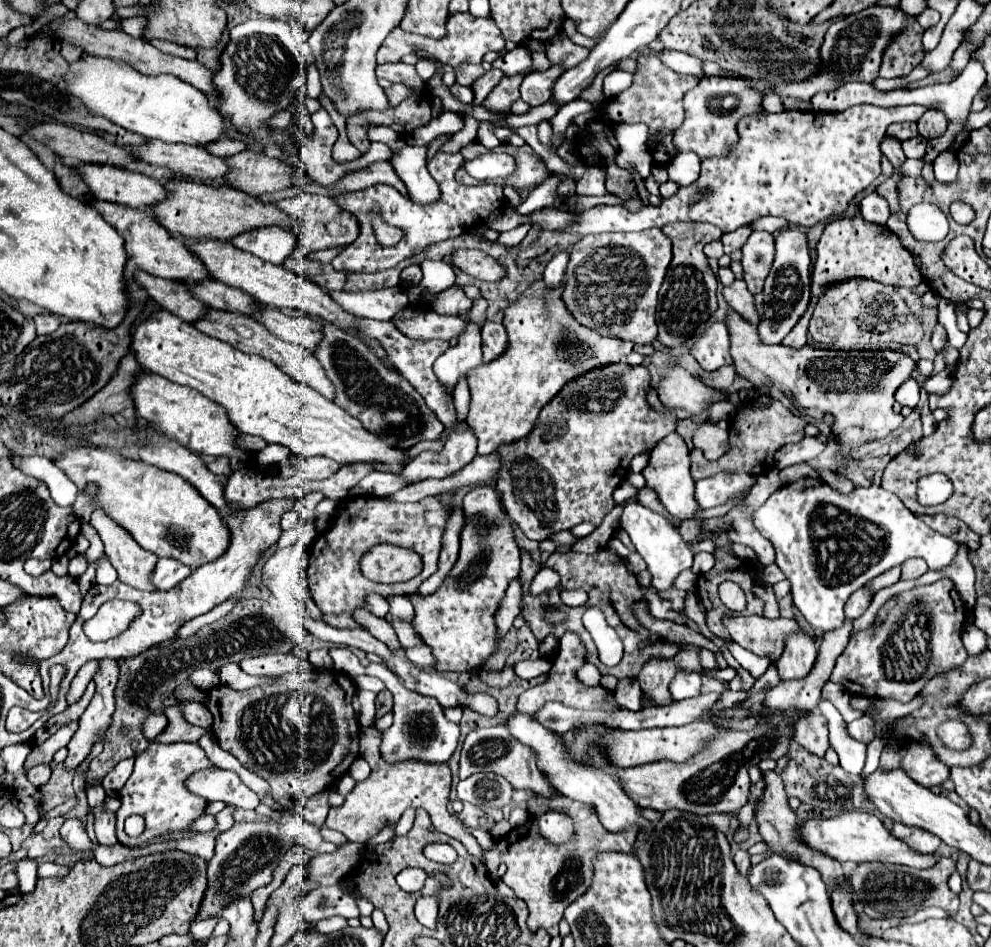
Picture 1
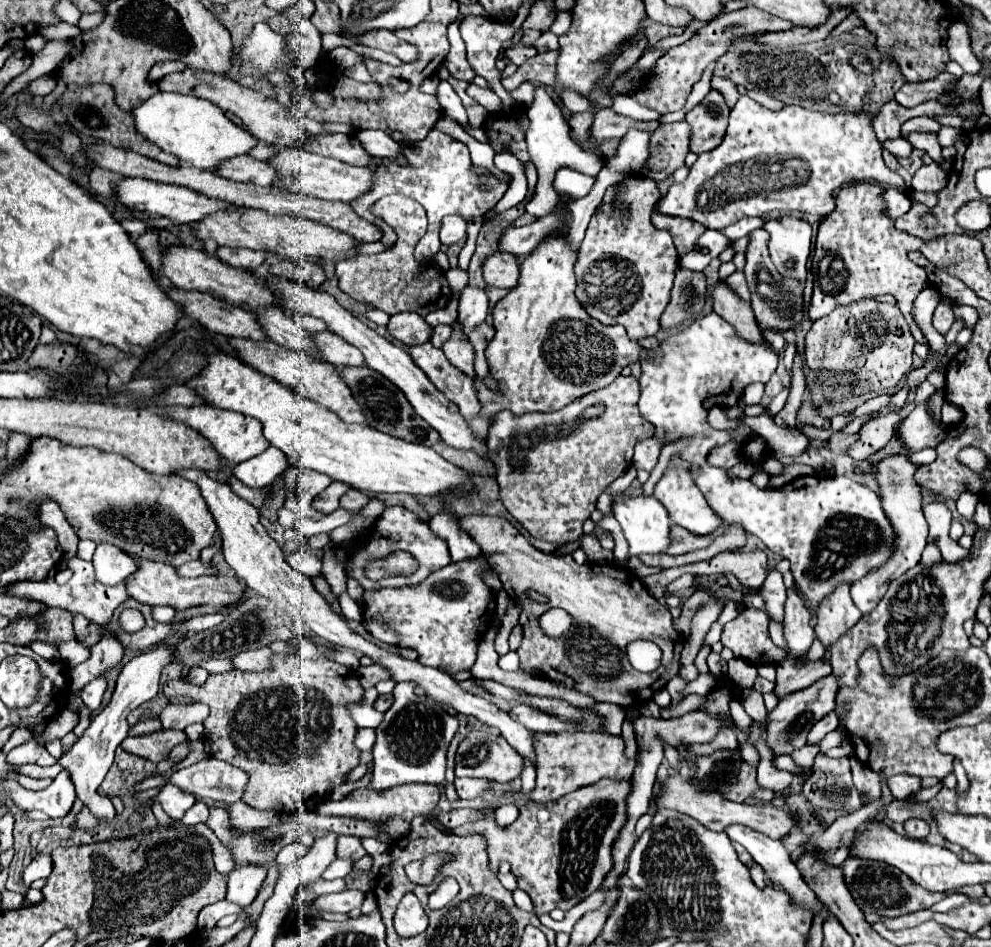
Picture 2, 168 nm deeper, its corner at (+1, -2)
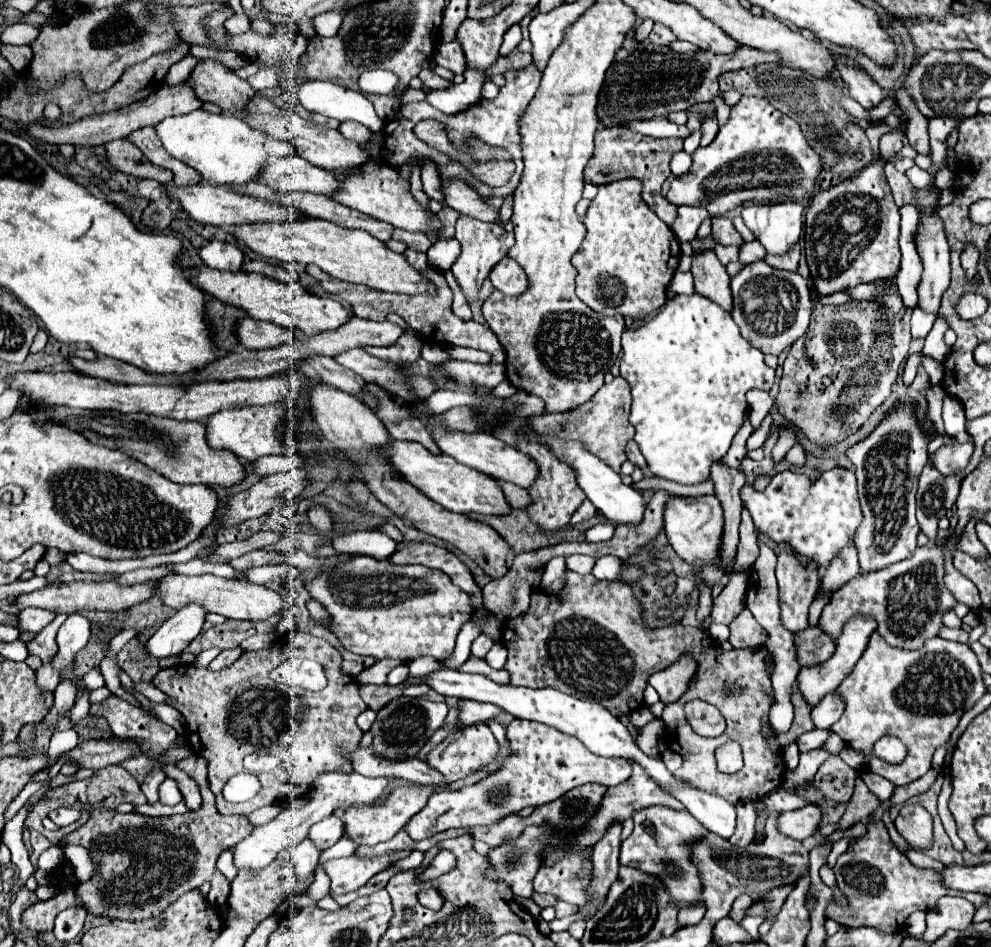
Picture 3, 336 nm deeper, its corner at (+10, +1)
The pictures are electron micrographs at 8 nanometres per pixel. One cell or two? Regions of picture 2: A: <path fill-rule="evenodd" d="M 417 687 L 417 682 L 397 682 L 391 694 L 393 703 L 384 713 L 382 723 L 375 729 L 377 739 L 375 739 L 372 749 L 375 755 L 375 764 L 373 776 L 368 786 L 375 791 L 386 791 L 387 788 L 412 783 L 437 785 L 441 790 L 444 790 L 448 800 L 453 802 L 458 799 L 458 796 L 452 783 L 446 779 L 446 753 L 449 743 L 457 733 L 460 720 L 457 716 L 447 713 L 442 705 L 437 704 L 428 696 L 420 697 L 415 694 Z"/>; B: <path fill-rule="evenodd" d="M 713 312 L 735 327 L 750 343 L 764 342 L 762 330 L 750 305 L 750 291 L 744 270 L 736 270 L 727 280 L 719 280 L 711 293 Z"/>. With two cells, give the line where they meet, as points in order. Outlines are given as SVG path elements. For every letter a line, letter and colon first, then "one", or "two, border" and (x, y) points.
A: one
B: two, border (726, 280), (726, 284), (740, 298), (744, 298), (749, 302)

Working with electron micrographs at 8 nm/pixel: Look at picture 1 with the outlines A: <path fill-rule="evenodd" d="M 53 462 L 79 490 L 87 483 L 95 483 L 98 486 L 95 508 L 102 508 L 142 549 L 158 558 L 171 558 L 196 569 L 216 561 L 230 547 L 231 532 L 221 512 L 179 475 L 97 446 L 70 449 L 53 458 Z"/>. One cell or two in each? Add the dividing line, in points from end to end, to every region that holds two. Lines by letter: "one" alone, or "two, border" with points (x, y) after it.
A: one

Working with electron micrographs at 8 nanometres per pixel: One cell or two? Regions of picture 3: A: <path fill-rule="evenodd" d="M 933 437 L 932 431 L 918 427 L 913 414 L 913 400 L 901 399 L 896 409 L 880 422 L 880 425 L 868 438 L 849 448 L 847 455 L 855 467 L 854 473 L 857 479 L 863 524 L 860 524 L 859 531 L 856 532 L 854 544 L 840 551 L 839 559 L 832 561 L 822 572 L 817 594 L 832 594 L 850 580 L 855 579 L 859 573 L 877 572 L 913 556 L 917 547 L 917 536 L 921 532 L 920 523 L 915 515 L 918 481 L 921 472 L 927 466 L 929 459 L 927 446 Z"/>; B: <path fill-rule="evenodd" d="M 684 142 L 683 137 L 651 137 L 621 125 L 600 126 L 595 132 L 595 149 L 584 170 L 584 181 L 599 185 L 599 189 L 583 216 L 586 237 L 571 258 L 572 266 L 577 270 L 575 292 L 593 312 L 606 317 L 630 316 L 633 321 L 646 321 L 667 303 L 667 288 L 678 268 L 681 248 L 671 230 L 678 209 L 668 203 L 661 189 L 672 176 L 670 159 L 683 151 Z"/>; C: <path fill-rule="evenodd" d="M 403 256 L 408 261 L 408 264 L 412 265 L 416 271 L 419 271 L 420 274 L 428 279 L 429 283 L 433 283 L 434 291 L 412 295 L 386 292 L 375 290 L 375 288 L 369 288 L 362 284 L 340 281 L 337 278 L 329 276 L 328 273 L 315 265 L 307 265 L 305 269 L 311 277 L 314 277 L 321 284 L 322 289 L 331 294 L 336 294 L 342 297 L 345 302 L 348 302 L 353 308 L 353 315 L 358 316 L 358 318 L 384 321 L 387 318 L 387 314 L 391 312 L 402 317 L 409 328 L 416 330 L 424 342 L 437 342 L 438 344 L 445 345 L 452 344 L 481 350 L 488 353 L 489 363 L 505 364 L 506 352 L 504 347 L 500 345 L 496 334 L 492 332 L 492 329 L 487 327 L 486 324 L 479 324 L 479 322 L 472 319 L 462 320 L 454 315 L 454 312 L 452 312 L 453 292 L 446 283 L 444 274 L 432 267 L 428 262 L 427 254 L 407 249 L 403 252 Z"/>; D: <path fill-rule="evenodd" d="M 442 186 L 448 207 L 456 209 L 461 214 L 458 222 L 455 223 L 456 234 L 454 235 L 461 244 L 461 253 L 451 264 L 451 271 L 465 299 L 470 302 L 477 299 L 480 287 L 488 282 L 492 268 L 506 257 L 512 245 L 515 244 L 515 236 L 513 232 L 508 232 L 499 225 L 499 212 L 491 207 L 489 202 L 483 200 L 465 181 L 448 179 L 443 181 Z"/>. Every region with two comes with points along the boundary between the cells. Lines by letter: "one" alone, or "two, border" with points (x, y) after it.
A: two, border (854, 544), (858, 558), (861, 572)
B: two, border (599, 185), (626, 177), (637, 177), (642, 183), (641, 198), (643, 202), (670, 227)
C: one
D: two, border (461, 215), (465, 214), (483, 221), (498, 223)

